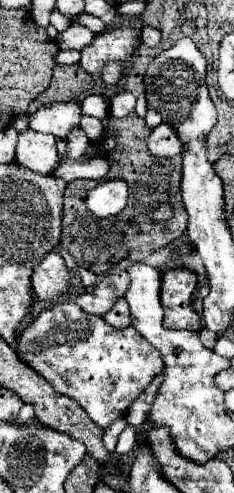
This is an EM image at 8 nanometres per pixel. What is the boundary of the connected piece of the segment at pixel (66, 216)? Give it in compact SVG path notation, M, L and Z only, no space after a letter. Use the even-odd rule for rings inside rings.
M129 115L123 119L105 117L103 125L111 125L119 133L119 145L107 157L107 161L111 167L109 179L125 179L129 185L127 207L121 213L107 219L99 219L91 215L89 209L85 207L85 197L89 189L99 185L99 181L77 179L73 183L67 183L65 209L63 209L63 233L61 233L61 247L71 253L77 265L93 271L95 275L111 271L123 259L129 259L133 263L143 261L153 251L179 239L187 227L187 215L181 201L181 189L179 189L181 157L155 159L147 149L149 129L145 127L145 121L139 115ZM161 205L169 205L173 209L173 217L167 223L165 221L155 223L151 219L151 213ZM177 221L179 225L173 225Z

